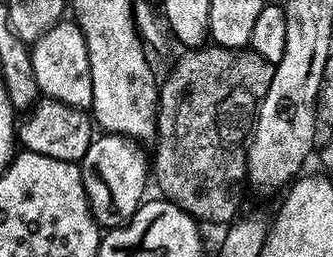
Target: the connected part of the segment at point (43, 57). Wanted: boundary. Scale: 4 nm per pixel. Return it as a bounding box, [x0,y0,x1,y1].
[30,20,93,107]

